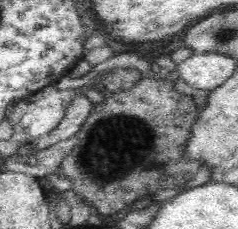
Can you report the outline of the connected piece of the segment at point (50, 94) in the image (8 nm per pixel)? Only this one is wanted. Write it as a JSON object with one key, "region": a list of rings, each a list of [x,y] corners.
{"region":[[[50,85],[41,91],[42,97],[30,103],[21,118],[21,125],[31,141],[51,133],[66,115],[67,107],[60,96],[60,89]]]}

